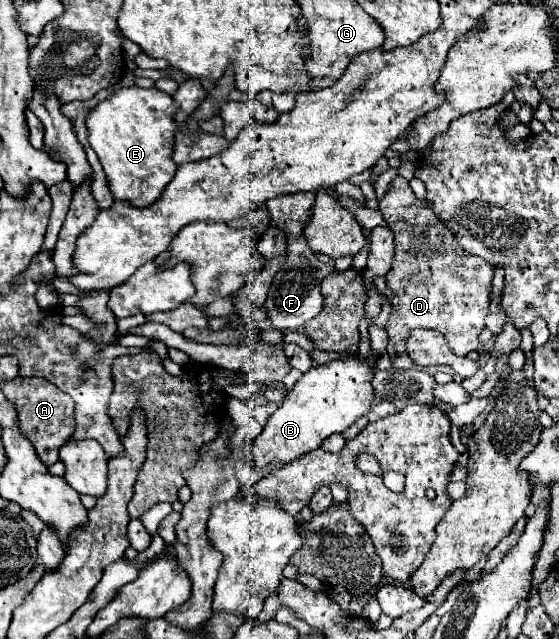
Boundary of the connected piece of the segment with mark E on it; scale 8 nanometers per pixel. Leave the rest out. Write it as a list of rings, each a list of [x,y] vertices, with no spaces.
[[[155,87],[119,89],[91,111],[87,117],[89,143],[103,165],[115,201],[125,201],[131,207],[147,207],[161,197],[177,171],[177,165],[171,161],[177,111],[179,105],[173,97]]]

